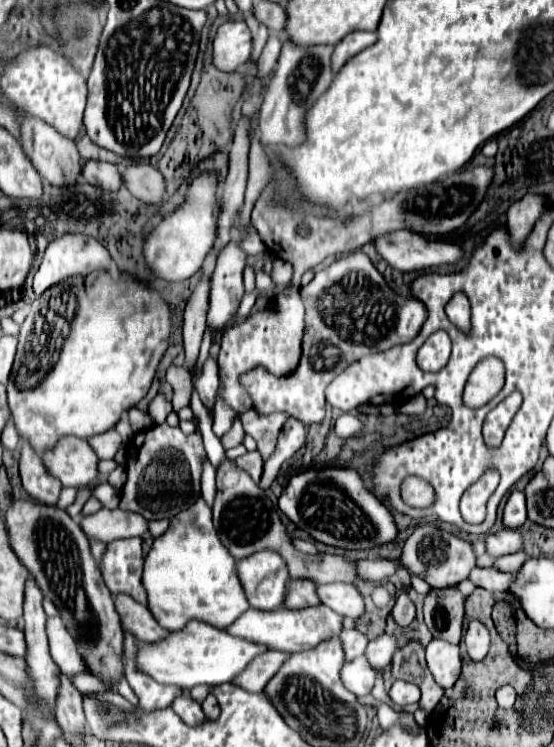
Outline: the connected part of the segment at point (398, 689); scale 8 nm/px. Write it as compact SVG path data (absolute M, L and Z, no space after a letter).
M396 680L388 692L388 696L396 702L396 704L412 704L418 702L421 692L416 684L404 682L404 680Z

